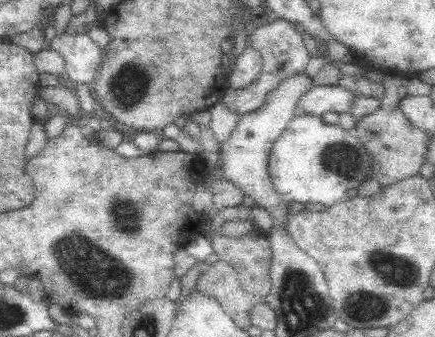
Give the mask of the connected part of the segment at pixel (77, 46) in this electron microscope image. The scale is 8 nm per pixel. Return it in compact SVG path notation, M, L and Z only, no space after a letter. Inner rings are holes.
M90 26L82 31L56 36L51 41L51 49L64 57L63 74L70 85L91 85L105 57L102 47L91 36Z

